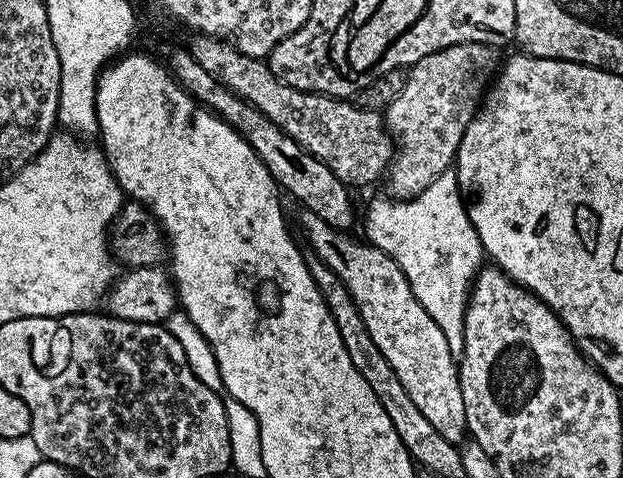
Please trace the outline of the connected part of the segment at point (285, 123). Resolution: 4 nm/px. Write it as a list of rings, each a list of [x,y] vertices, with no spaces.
[[[195,33],[191,35],[192,39],[187,43],[187,48],[201,67],[213,75],[226,89],[232,89],[238,97],[245,99],[261,115],[268,117],[281,131],[285,131],[295,140],[309,155],[321,159],[337,179],[341,179],[343,184],[348,187],[354,185],[371,185],[375,180],[382,178],[391,167],[391,159],[395,156],[395,146],[393,138],[387,131],[385,117],[382,112],[373,109],[361,109],[358,104],[352,103],[347,99],[336,99],[334,97],[325,97],[321,93],[308,93],[305,89],[294,89],[291,85],[286,85],[271,70],[270,64],[266,60],[258,57],[250,57],[241,51],[237,51],[228,41],[220,41],[219,38],[207,34]]]

